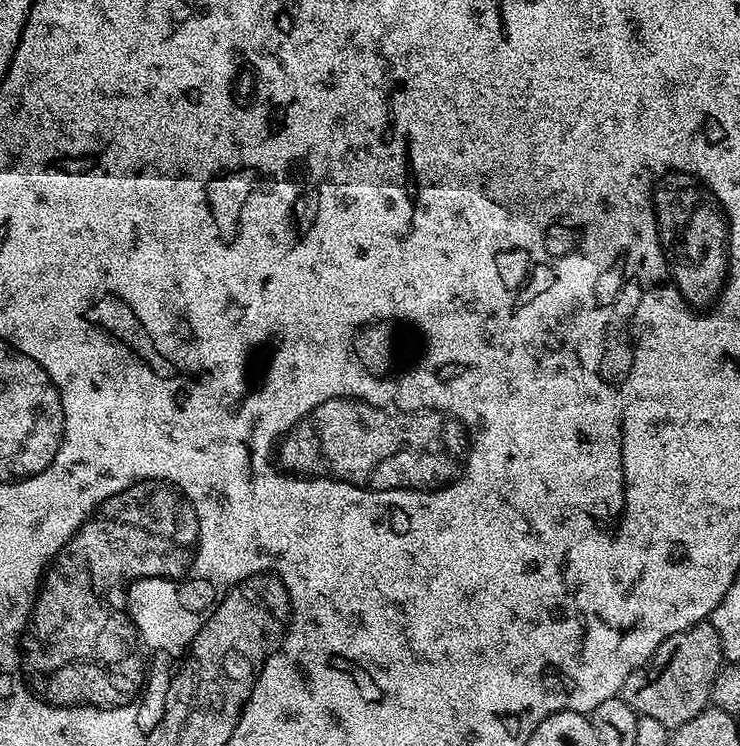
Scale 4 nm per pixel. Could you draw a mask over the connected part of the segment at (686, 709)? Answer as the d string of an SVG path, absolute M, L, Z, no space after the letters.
M701 622L663 640L644 667L626 678L622 695L637 716L654 718L654 722L662 722L671 730L709 707L714 674L718 674L723 663L720 632L714 630L712 623Z

